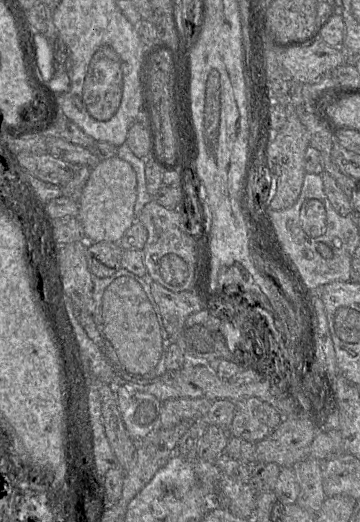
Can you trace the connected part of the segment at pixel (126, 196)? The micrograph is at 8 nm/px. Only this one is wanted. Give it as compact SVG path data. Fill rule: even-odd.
M114 156L91 166L90 176L78 202L77 217L82 224L85 241L118 243L135 221L136 198L136 173L127 161Z

